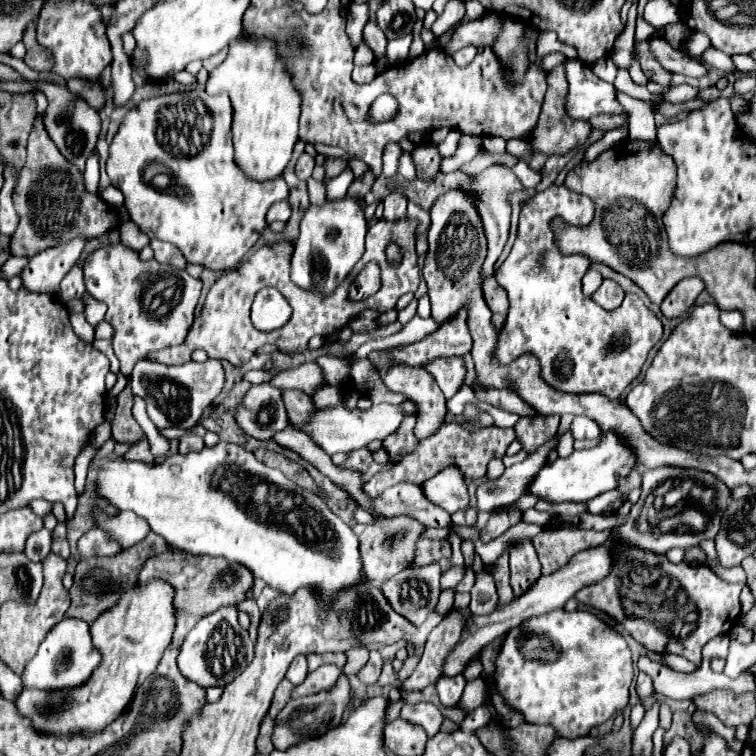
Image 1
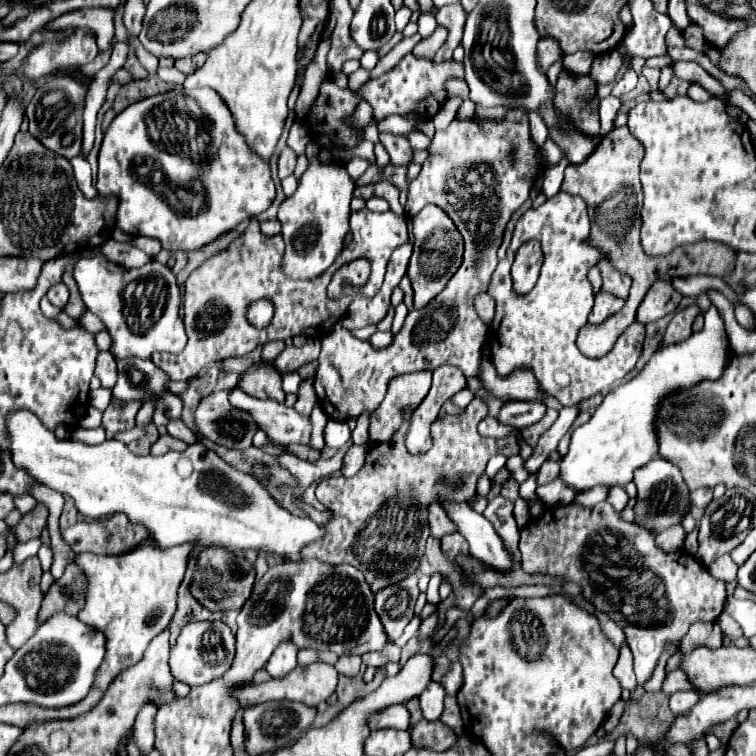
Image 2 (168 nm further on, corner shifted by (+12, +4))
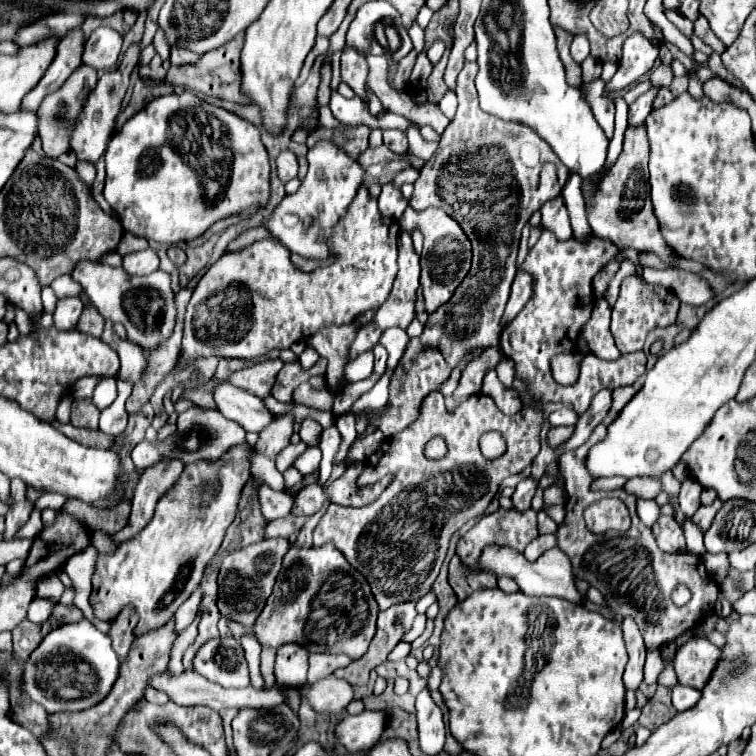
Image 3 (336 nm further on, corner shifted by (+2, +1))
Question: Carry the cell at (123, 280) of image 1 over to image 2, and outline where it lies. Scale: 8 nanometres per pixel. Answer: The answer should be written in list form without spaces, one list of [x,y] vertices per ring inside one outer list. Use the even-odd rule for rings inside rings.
[[[98,247],[90,257],[78,259],[74,267],[74,279],[86,307],[106,325],[106,331],[112,337],[110,353],[116,359],[150,359],[154,351],[176,355],[186,347],[188,337],[180,317],[182,295],[176,283],[176,275],[170,267],[152,259],[142,267],[126,269],[110,261]]]

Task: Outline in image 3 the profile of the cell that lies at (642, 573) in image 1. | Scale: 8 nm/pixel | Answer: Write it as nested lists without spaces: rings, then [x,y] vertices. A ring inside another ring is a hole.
[[[598,426],[590,440],[582,444],[580,448],[572,452],[564,452],[560,456],[560,468],[566,478],[566,526],[560,526],[558,534],[539,535],[534,542],[530,542],[524,550],[524,556],[528,560],[536,560],[546,548],[552,544],[560,548],[572,562],[574,566],[574,576],[588,580],[594,588],[598,588],[604,596],[608,606],[612,606],[614,614],[620,616],[632,616],[642,630],[644,642],[650,648],[660,648],[664,642],[678,638],[680,634],[692,630],[696,622],[702,620],[704,616],[704,606],[712,608],[718,596],[718,586],[716,582],[706,574],[706,568],[702,566],[702,558],[694,554],[666,554],[656,546],[656,540],[652,536],[652,530],[642,526],[638,514],[636,514],[636,496],[626,494],[624,490],[618,490],[618,498],[626,502],[630,516],[632,516],[632,526],[628,532],[606,532],[606,534],[592,534],[582,518],[582,512],[586,506],[590,506],[594,500],[604,498],[602,492],[592,492],[590,486],[594,478],[590,478],[590,472],[586,470],[586,454],[588,448],[594,446],[594,442],[600,442],[606,436],[606,426]],[[678,584],[686,584],[692,592],[692,600],[676,608],[670,600],[672,590]]]

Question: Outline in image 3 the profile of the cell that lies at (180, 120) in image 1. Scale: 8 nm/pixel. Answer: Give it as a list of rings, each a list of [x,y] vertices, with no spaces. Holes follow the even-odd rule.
[[[192,92],[160,96],[148,102],[112,136],[104,160],[104,198],[112,212],[122,220],[124,230],[168,246],[192,240],[204,234],[216,220],[242,212],[252,204],[266,206],[270,196],[270,160],[258,128],[218,106],[202,102]],[[204,176],[206,180],[216,180],[216,192],[206,188]]]

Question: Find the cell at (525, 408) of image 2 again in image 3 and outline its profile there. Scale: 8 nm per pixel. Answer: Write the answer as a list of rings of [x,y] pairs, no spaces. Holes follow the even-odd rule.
[[[562,408],[562,410],[556,410],[548,416],[550,424],[552,426],[576,426],[576,420],[578,420],[578,414],[574,414],[572,408]]]

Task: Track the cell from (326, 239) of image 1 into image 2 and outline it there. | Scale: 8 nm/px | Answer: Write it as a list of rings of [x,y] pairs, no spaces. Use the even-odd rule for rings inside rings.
[[[318,157],[310,161],[306,173],[298,181],[296,193],[286,197],[278,209],[278,221],[282,223],[282,237],[286,243],[282,259],[284,275],[288,275],[290,279],[320,277],[328,269],[328,265],[336,261],[350,231],[348,219],[352,191],[354,181],[350,179],[344,165],[320,165]]]

